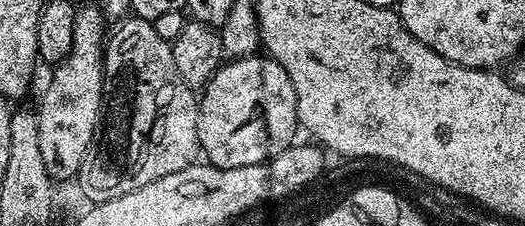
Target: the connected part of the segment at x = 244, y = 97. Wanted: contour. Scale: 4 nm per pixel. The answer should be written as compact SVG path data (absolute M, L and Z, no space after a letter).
M267 55L240 57L221 64L202 90L198 139L203 156L208 156L207 164L233 169L268 161L293 144L295 133L298 122L294 87L286 71Z

